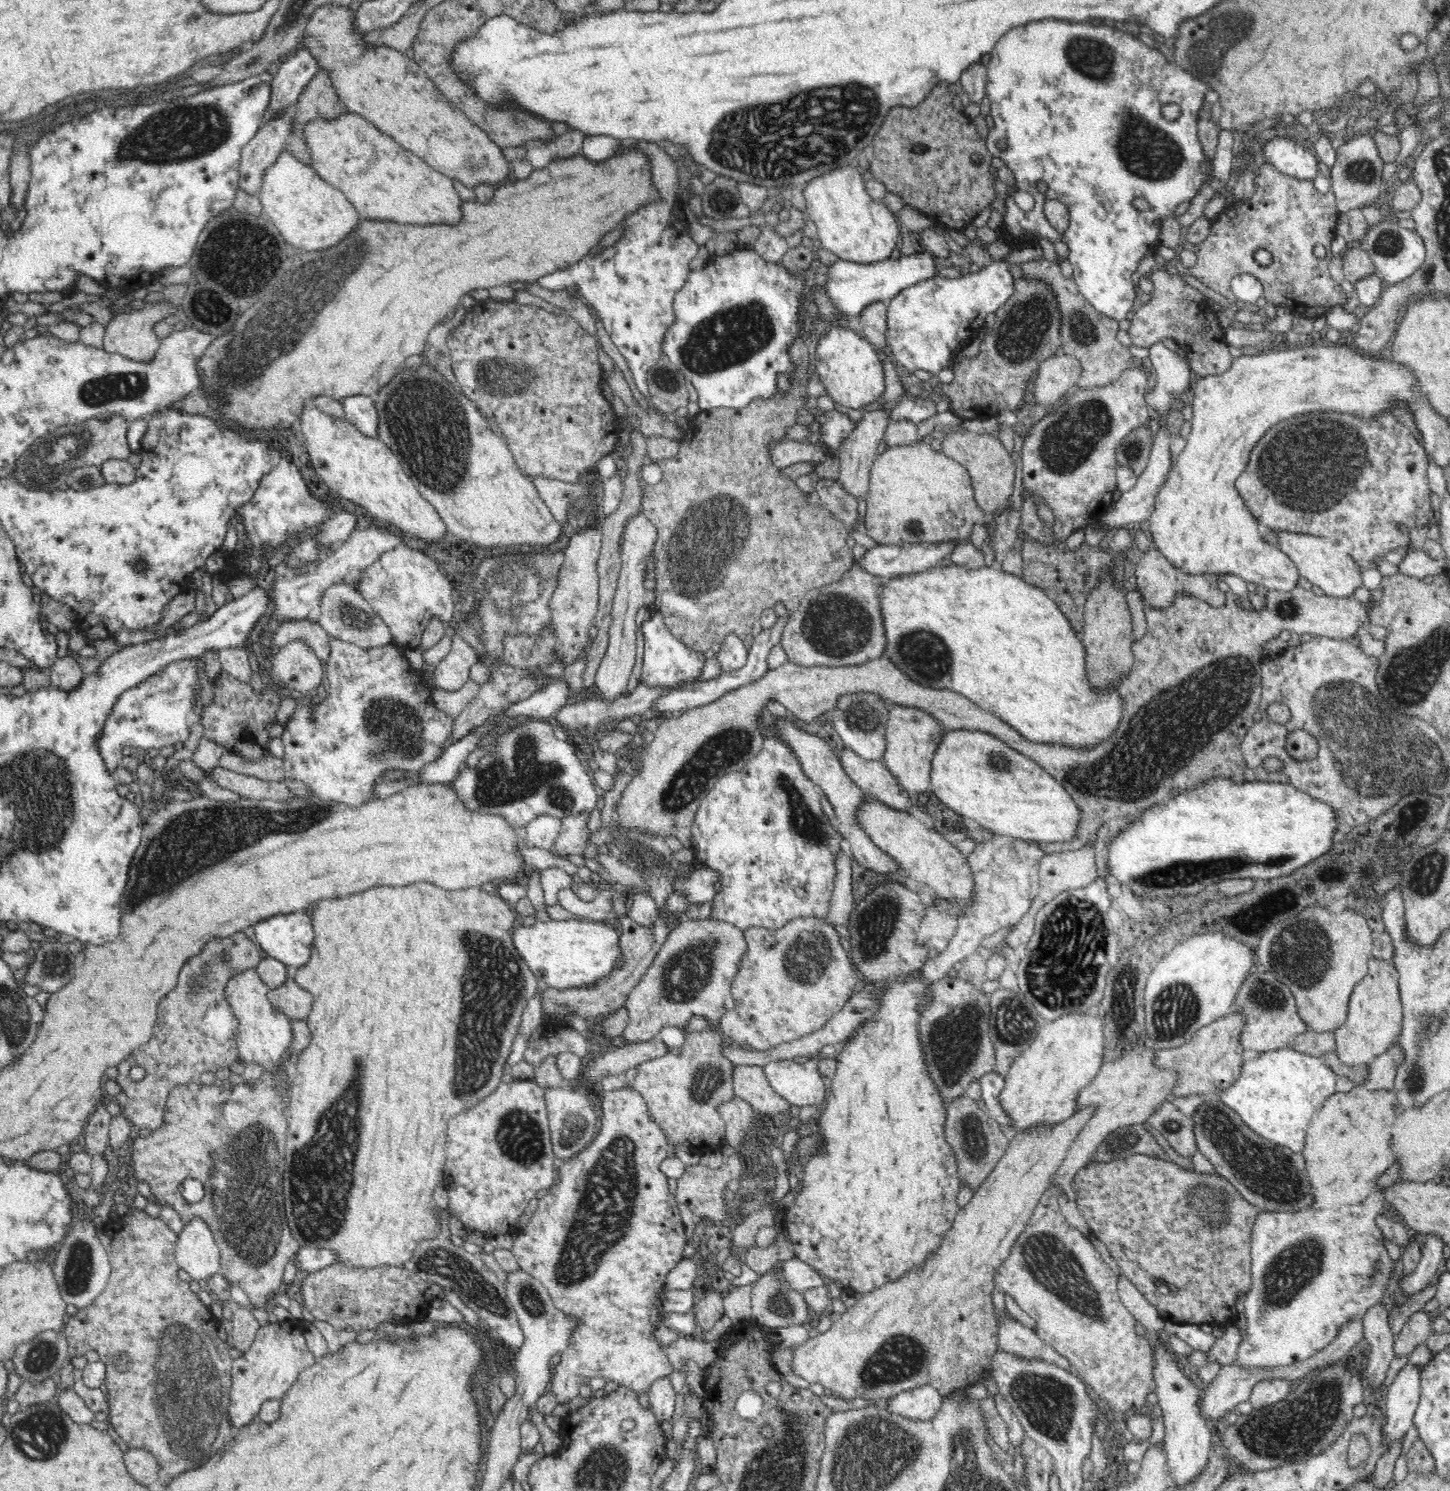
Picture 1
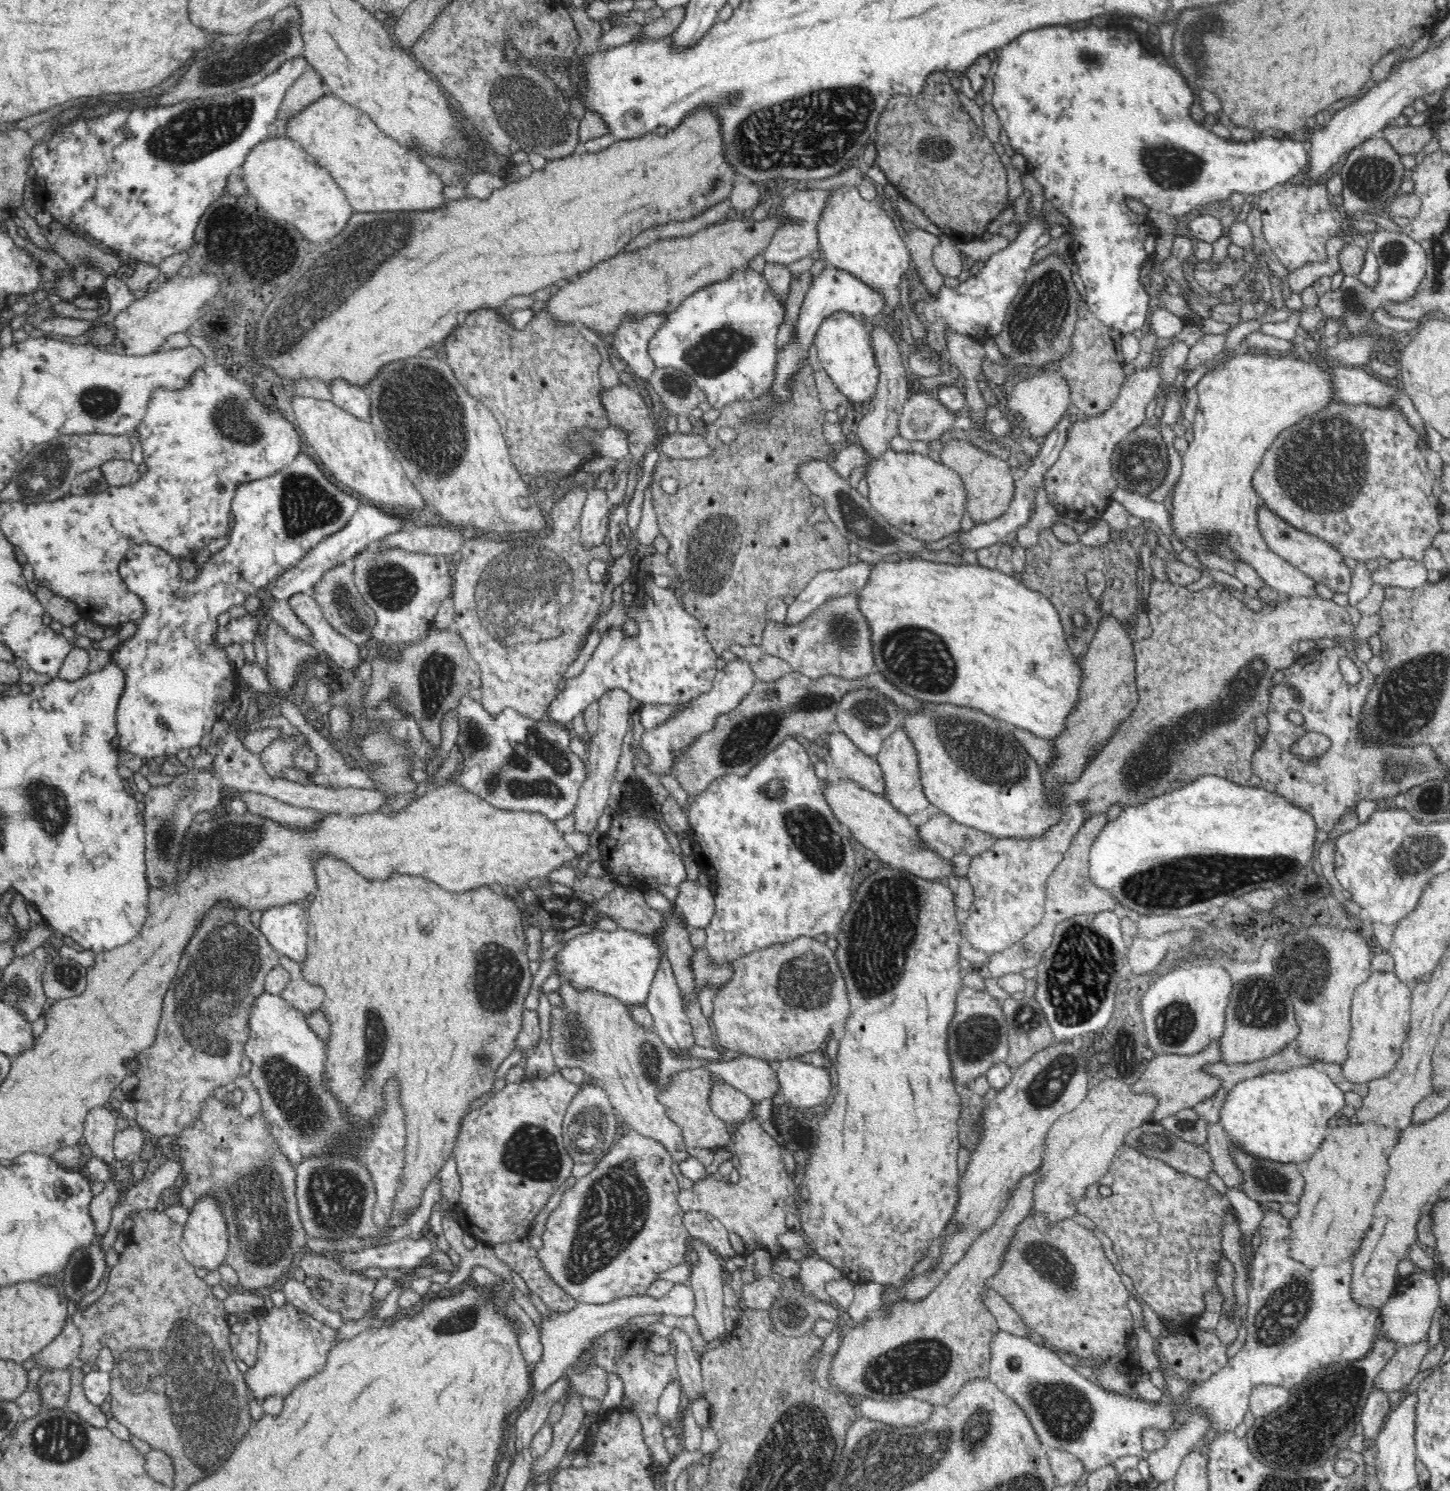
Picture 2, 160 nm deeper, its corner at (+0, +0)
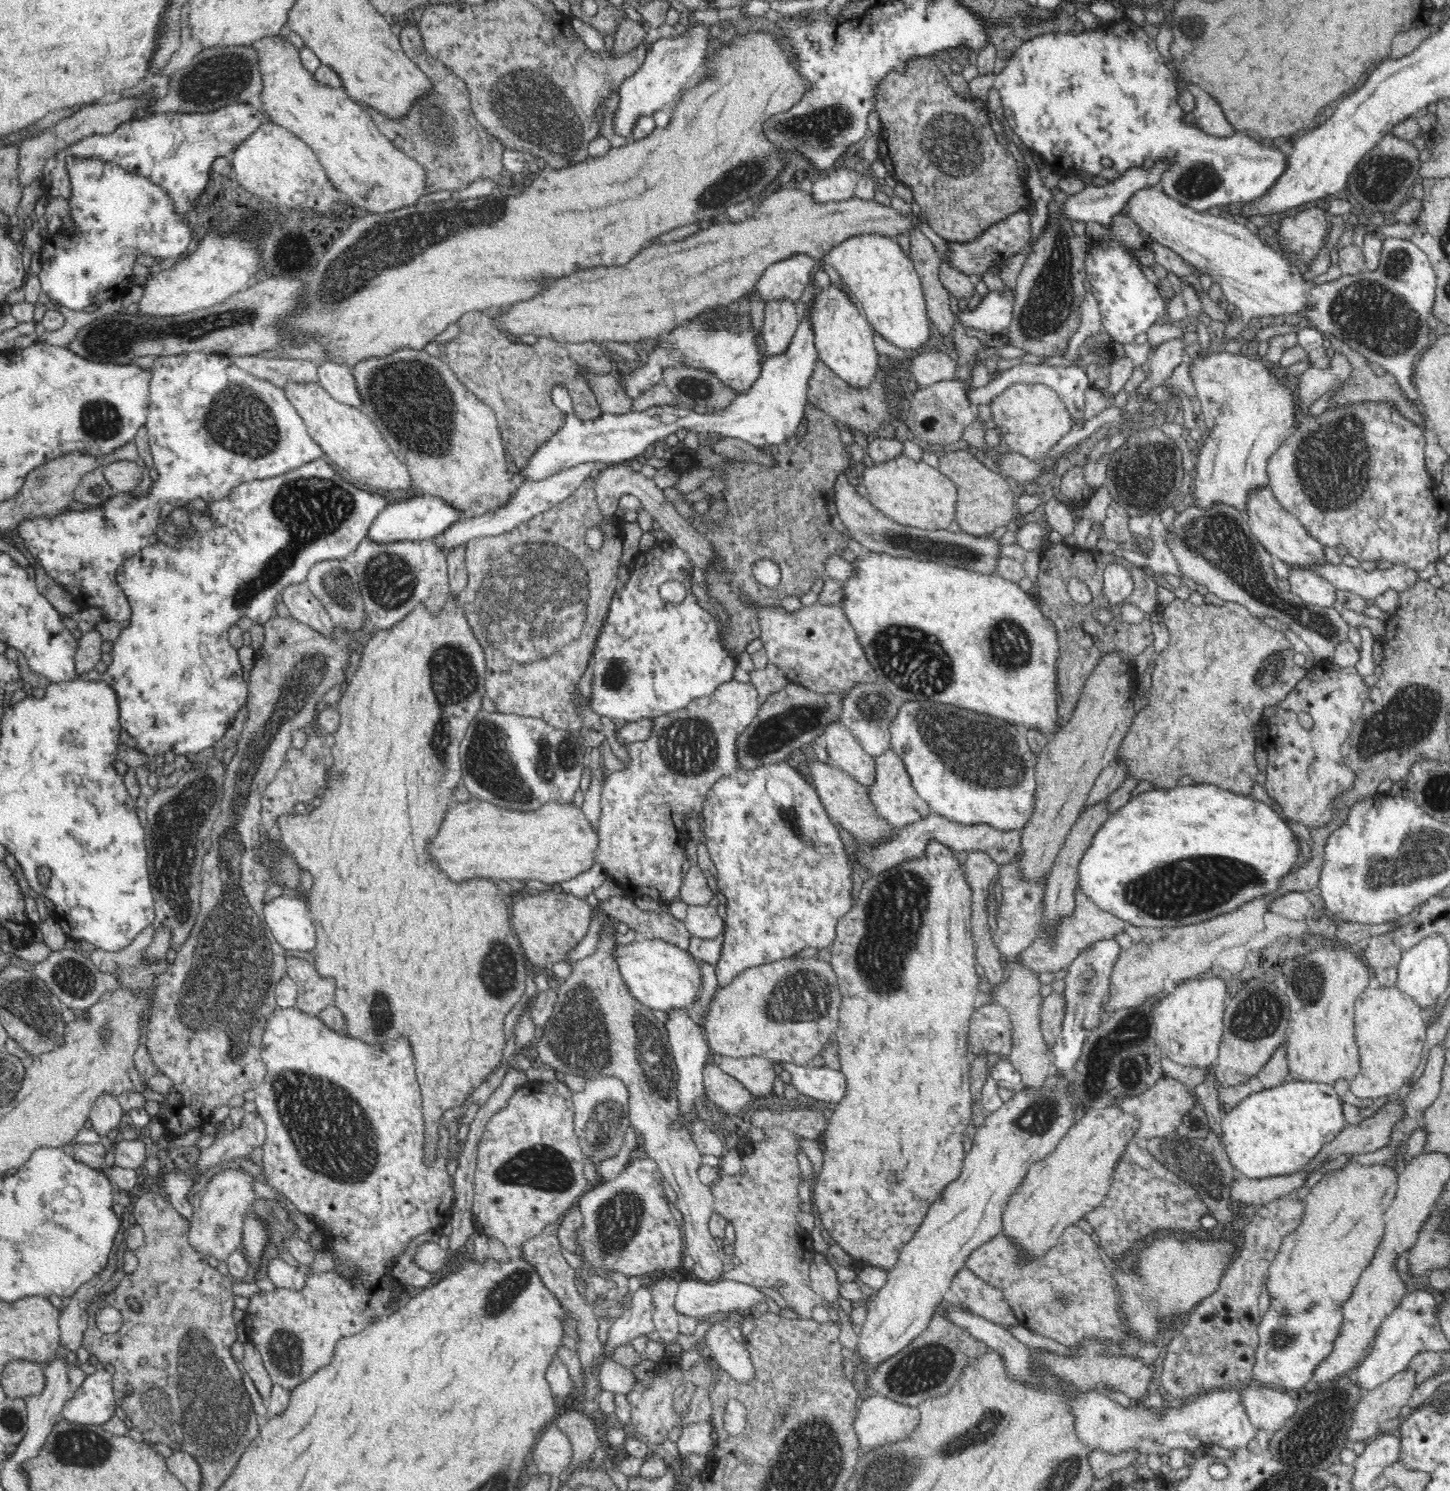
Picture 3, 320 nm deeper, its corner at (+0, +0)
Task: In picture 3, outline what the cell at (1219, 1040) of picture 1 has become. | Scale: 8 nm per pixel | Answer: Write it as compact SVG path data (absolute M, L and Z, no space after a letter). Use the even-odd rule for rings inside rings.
M1156 1069L1156 1084L1146 1090L1140 1096L1128 1098L1126 1102L1122 1101L1121 1109L1126 1114L1135 1114L1139 1122L1138 1130L1135 1134L1134 1141L1140 1144L1149 1139L1162 1139L1164 1136L1174 1135L1182 1124L1183 1116L1196 1104L1197 1094L1188 1090L1185 1085L1170 1077L1165 1077Z

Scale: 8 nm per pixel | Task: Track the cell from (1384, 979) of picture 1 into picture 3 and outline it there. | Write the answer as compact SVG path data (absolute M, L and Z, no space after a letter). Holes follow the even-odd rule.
M1368 986L1354 1004L1354 1028L1360 1059L1360 1070L1350 1080L1358 1098L1380 1098L1396 1094L1420 1066L1426 1042L1427 1023L1421 1008L1397 986Z

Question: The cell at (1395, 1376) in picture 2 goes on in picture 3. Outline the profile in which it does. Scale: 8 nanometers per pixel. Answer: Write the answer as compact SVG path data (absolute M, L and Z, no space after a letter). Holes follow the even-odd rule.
M1408 1366L1408 1368L1398 1372L1387 1382L1384 1382L1380 1386L1376 1386L1375 1390L1366 1391L1354 1414L1354 1420L1352 1420L1352 1424L1350 1424L1350 1428L1348 1428L1348 1434L1346 1434L1348 1444L1352 1445L1355 1442L1367 1443L1368 1440L1374 1440L1376 1435L1380 1433L1381 1424L1387 1420L1400 1417L1402 1408L1408 1405L1408 1401L1415 1389L1415 1380L1416 1375L1414 1375L1414 1371Z

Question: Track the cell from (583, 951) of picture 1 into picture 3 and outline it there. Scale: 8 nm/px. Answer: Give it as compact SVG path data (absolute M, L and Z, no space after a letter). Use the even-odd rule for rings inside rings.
M636 937L632 943L616 944L612 948L612 957L616 959L617 972L622 973L630 993L654 1012L666 1012L672 1008L686 1010L688 1006L694 1005L703 988L700 965L694 961L694 957L688 951L663 940Z

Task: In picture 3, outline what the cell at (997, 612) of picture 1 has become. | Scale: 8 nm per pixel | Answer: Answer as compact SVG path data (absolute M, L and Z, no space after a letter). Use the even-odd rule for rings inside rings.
M864 552L853 561L851 575L841 583L843 599L840 602L844 614L854 627L857 639L864 649L869 663L876 670L877 682L884 685L901 701L932 701L947 705L960 706L974 712L984 712L997 719L1005 720L1022 730L1036 729L1045 732L1056 728L1057 724L1057 658L1060 656L1056 629L1050 618L1040 612L1039 604L1034 597L1026 593L1017 583L1006 580L998 574L980 574L972 570L964 570L954 566L946 566L934 561L911 559L908 557L893 557L886 553Z

